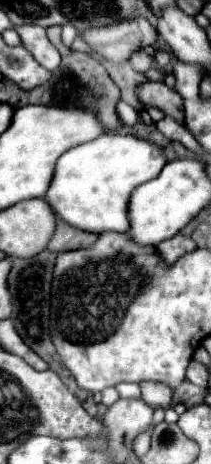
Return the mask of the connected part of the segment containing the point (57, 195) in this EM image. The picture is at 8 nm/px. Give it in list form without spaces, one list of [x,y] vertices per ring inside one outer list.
[[[104,133],[94,141],[68,149],[56,161],[54,177],[44,195],[56,219],[78,227],[80,231],[124,233],[128,227],[126,207],[130,193],[150,179],[154,179],[166,165],[166,153],[152,141]]]

